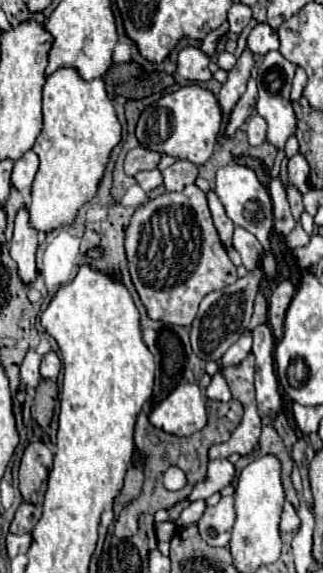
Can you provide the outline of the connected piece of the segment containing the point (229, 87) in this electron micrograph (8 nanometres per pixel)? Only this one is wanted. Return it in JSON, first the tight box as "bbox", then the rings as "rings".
{"bbox":[218,49,254,123],"rings":[[[246,49],[234,69],[228,73],[228,81],[222,85],[220,93],[218,93],[218,103],[224,111],[224,123],[228,121],[228,115],[230,115],[230,109],[234,107],[234,103],[238,101],[238,97],[246,91],[246,83],[250,79],[250,71],[254,67],[254,53],[250,53],[250,49]]]}

